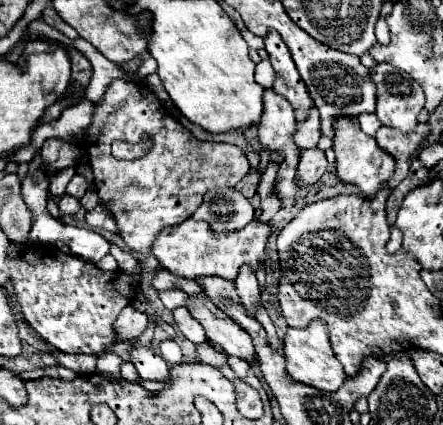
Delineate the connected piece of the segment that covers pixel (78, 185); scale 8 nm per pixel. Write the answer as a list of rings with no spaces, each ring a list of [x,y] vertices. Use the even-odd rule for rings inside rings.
[[[76,174],[76,176],[70,180],[70,184],[68,184],[68,188],[66,188],[66,194],[70,194],[70,196],[74,196],[74,198],[80,200],[86,190],[88,190],[88,182],[86,182],[80,174]]]

